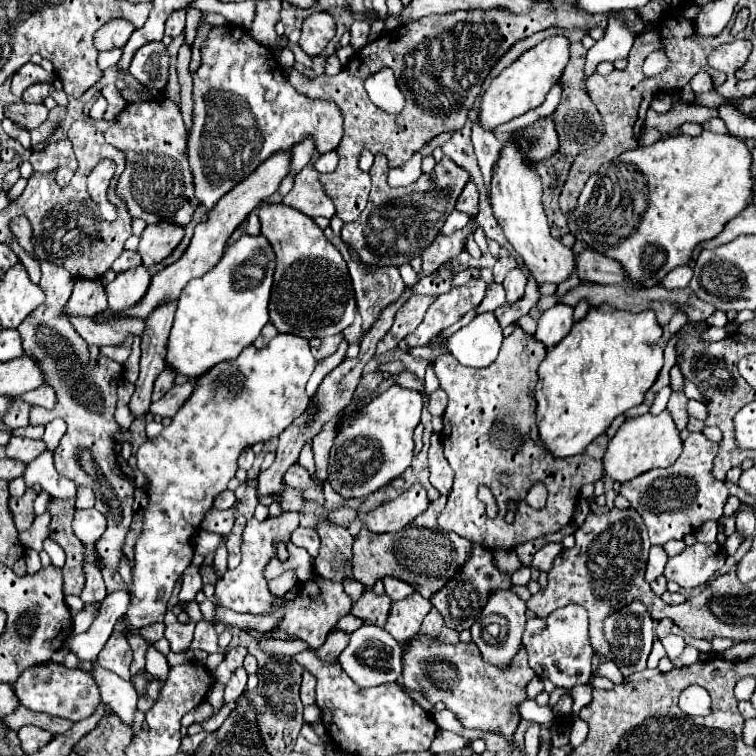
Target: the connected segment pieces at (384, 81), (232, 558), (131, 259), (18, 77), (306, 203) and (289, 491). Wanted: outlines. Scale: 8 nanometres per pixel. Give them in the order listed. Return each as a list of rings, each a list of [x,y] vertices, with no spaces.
[[[382,68],[374,76],[365,79],[365,91],[369,99],[387,113],[401,113],[405,105],[405,97],[397,87],[397,81],[390,68]]]
[[[237,517],[231,533],[227,535],[227,551],[229,551],[227,569],[235,569],[239,565],[239,561],[241,561],[241,535],[243,535],[245,523],[247,523],[245,517]]]
[[[123,251],[117,259],[115,259],[115,263],[113,263],[113,271],[115,273],[123,273],[123,271],[127,271],[127,269],[131,269],[131,267],[137,267],[137,265],[141,265],[141,255],[137,253],[137,251]]]
[[[25,63],[13,77],[11,77],[11,93],[15,97],[21,97],[23,91],[33,83],[51,83],[51,73],[47,73],[41,65]]]
[[[311,163],[297,173],[293,189],[283,197],[283,203],[287,207],[293,207],[301,211],[307,217],[317,215],[333,215],[333,203],[325,199],[325,193],[321,191],[321,185],[317,183],[319,173],[311,167]]]
[[[287,487],[283,497],[281,497],[281,507],[283,511],[299,511],[303,507],[305,499],[301,497],[301,491],[299,489],[293,489],[293,487]]]

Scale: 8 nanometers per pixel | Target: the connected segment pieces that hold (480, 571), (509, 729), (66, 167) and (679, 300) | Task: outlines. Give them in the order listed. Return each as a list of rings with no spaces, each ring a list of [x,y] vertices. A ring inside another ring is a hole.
[[[475,545],[473,555],[469,557],[469,563],[465,567],[461,567],[461,571],[457,571],[457,575],[437,595],[433,595],[431,605],[443,615],[445,627],[461,633],[463,629],[471,629],[471,625],[477,621],[479,613],[483,611],[483,607],[493,591],[509,589],[509,587],[511,587],[511,581],[509,581],[509,577],[501,575],[493,555],[489,555],[489,551],[485,551],[485,547]]]
[[[417,637],[409,647],[409,655],[403,655],[401,677],[407,689],[421,691],[433,705],[443,701],[465,729],[493,731],[513,745],[513,733],[521,721],[517,707],[525,699],[525,687],[535,677],[535,671],[527,665],[525,647],[515,655],[509,671],[497,671],[497,667],[481,661],[475,643],[441,645]]]
[[[69,139],[49,143],[40,152],[32,151],[29,161],[35,171],[41,173],[56,171],[55,181],[59,187],[69,183],[69,179],[73,177],[73,171],[77,169],[77,161],[75,161]]]
[[[579,283],[573,289],[569,289],[563,297],[557,299],[557,303],[569,305],[569,307],[577,307],[579,301],[587,301],[591,307],[601,307],[601,305],[609,305],[615,311],[629,311],[629,313],[641,313],[645,309],[655,311],[657,323],[659,325],[667,325],[669,319],[673,317],[675,311],[683,309],[689,315],[689,321],[705,321],[709,315],[713,315],[715,307],[711,303],[701,301],[689,287],[685,289],[663,289],[661,285],[651,287],[651,289],[637,289],[637,287],[625,287],[625,285],[599,285],[599,283]]]

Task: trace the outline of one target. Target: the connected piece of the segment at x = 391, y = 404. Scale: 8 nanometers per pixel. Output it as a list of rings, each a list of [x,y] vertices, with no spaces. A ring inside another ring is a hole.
[[[391,385],[385,393],[365,405],[359,415],[341,429],[331,447],[327,483],[343,499],[365,499],[369,493],[385,487],[391,479],[399,477],[413,459],[413,429],[419,423],[423,395],[419,391],[401,389]]]

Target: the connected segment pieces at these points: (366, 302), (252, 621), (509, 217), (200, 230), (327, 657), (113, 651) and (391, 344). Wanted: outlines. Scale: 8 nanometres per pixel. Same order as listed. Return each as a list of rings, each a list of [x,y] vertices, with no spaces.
[[[330,226],[324,229],[324,235],[341,251],[343,259],[349,265],[349,275],[357,297],[357,311],[363,317],[363,333],[365,333],[379,317],[379,311],[385,305],[399,299],[399,295],[405,289],[405,283],[397,267],[369,267],[355,263],[347,251],[347,245],[333,235]]]
[[[217,607],[215,615],[219,619],[219,623],[225,623],[229,627],[237,627],[237,629],[257,629],[257,631],[271,631],[273,627],[277,627],[279,619],[283,617],[283,611],[277,613],[267,613],[267,615],[239,615],[233,613],[225,607]]]
[[[505,143],[505,147],[501,149],[501,157],[493,167],[493,181],[491,181],[491,207],[495,219],[503,227],[505,237],[509,239],[513,249],[521,255],[531,277],[539,285],[541,283],[559,285],[571,277],[575,261],[573,261],[573,251],[551,237],[541,195],[543,195],[543,185],[537,171],[521,163],[521,159],[517,159],[517,151],[513,151],[509,143]]]
[[[291,153],[289,155],[273,155],[273,159],[267,159],[265,163],[261,163],[247,179],[237,183],[227,195],[223,195],[219,199],[219,203],[207,213],[207,221],[205,223],[199,223],[195,227],[195,235],[191,239],[191,245],[183,253],[183,257],[177,263],[173,263],[173,265],[169,265],[169,267],[165,267],[165,269],[161,269],[159,273],[153,275],[153,281],[149,285],[149,291],[147,291],[145,299],[141,299],[141,303],[137,303],[137,307],[133,307],[133,311],[111,313],[107,309],[101,315],[107,315],[107,317],[141,317],[141,319],[145,319],[145,315],[149,315],[149,311],[153,311],[153,307],[157,307],[157,303],[161,303],[165,299],[177,299],[181,295],[183,287],[193,277],[203,277],[221,259],[221,255],[225,251],[225,245],[227,245],[227,239],[245,221],[245,217],[259,203],[263,203],[269,195],[273,195],[279,189],[279,183],[289,173],[289,163],[291,163]]]
[[[335,631],[327,637],[327,641],[317,649],[317,657],[325,663],[335,663],[337,657],[341,655],[341,651],[347,647],[349,643],[349,635],[343,631]]]
[[[123,616],[117,620],[111,639],[107,641],[107,645],[103,647],[103,651],[99,653],[97,661],[117,673],[119,677],[123,677],[125,681],[129,679],[129,665],[131,665],[131,649],[127,643],[126,635],[123,634]]]
[[[413,295],[407,299],[407,303],[397,311],[395,315],[395,323],[393,327],[387,331],[387,335],[377,343],[377,352],[375,357],[380,356],[387,351],[393,351],[401,339],[405,339],[405,335],[409,335],[411,331],[415,331],[427,311],[427,307],[435,301],[435,295]]]

